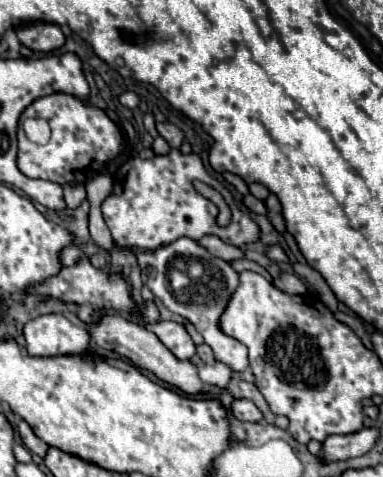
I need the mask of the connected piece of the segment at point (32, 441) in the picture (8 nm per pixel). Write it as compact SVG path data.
M20 422L20 424L18 424L18 432L20 432L20 438L22 438L24 446L26 446L32 454L46 456L48 444L46 444L46 442L42 442L42 440L32 432L32 428L30 428L26 422Z

